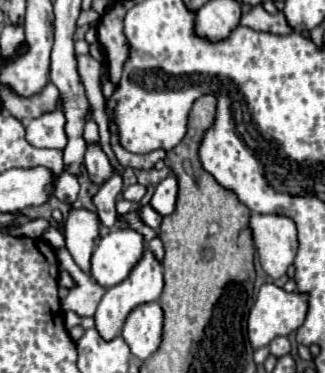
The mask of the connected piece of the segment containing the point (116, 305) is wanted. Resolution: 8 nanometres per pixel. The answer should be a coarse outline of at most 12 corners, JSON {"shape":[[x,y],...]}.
{"shape":[[144,253],[134,273],[106,289],[96,309],[104,341],[122,333],[132,309],[158,301],[162,265]]}

